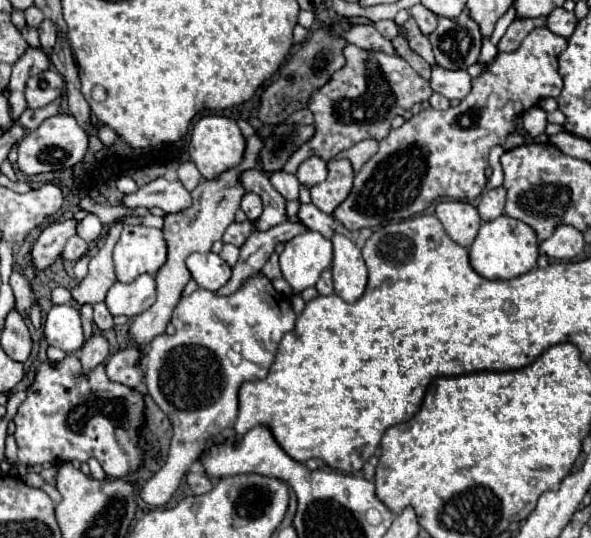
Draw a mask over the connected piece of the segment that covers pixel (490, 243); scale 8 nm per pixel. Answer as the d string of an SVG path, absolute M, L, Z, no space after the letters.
M501 215L495 221L481 225L473 245L469 247L471 267L485 279L513 279L537 267L539 237L527 223Z

